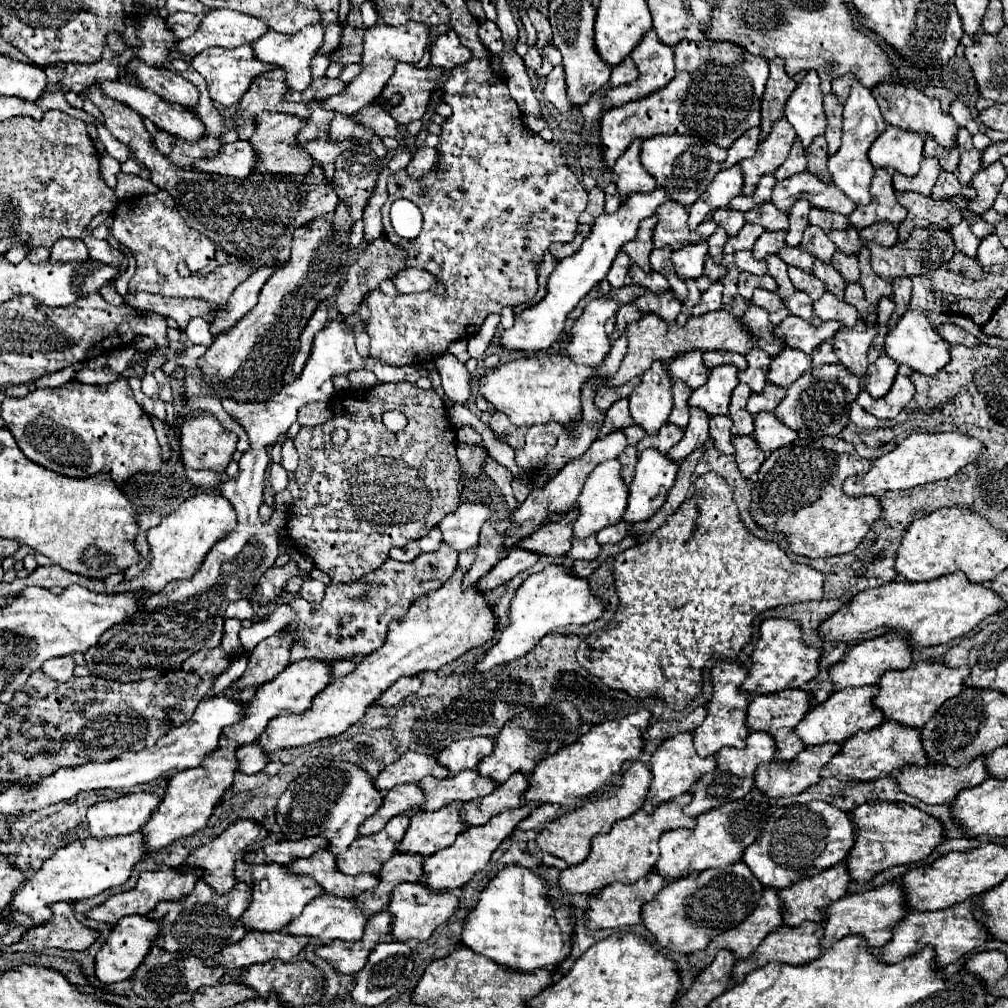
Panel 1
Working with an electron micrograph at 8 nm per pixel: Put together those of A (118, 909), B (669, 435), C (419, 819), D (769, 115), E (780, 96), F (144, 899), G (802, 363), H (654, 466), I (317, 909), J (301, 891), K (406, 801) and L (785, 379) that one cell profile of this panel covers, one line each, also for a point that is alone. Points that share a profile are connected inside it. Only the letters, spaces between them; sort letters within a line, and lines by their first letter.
A F
B
C
D E
G L
H
I
J
K

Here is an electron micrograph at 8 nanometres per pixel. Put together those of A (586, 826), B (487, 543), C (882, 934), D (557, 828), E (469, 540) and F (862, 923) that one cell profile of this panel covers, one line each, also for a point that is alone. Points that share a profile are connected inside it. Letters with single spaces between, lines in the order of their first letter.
A D
B
C F
E

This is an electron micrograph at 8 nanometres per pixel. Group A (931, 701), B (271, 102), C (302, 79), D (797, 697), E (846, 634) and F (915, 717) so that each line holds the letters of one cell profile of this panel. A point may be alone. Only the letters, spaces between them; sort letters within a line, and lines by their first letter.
A F
B
C
D
E

